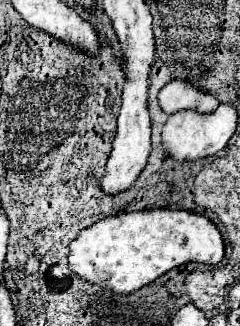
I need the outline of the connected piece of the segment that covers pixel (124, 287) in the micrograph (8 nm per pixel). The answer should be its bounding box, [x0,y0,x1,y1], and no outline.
[69,209,223,295]

